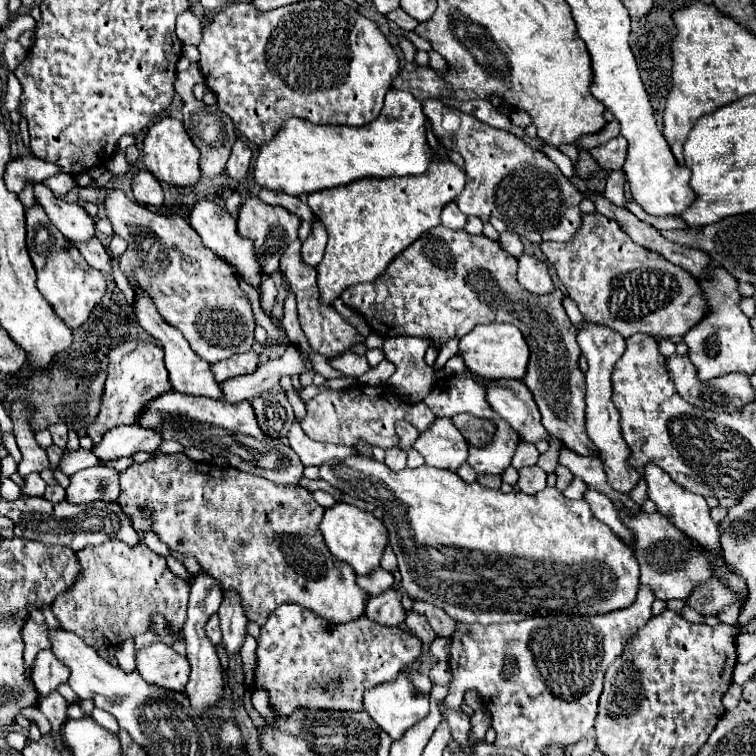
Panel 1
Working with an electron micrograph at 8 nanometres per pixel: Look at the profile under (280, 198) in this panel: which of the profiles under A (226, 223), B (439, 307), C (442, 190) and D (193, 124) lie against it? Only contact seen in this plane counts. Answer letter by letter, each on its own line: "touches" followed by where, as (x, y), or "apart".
A: apart
B: apart
C: touches (311, 210)
D: apart

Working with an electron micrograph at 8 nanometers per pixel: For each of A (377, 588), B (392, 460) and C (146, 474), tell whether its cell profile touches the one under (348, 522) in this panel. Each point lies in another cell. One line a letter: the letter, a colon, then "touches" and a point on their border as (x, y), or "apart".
A: touches (368, 573)
B: apart
C: touches (329, 548)

